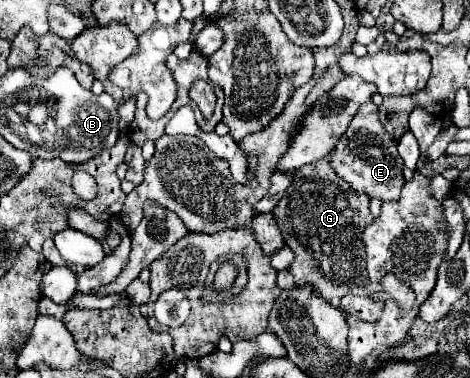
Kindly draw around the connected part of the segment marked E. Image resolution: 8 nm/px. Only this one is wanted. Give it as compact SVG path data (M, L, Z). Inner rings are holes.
M366 102L360 106L346 134L340 138L338 146L330 154L330 162L332 168L338 172L338 176L354 188L354 192L366 194L370 198L378 198L382 202L400 198L400 188L406 182L402 174L404 162L398 156L396 142L392 140L392 136L388 136L388 132L380 124L378 108L374 102Z

